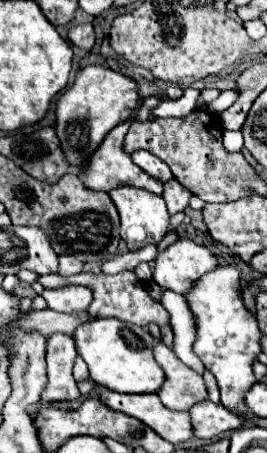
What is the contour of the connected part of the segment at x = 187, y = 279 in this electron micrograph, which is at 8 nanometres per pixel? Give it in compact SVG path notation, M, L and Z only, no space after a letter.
M176 240L170 248L158 254L154 282L178 294L188 294L194 282L218 268L218 260L206 246L192 240Z

